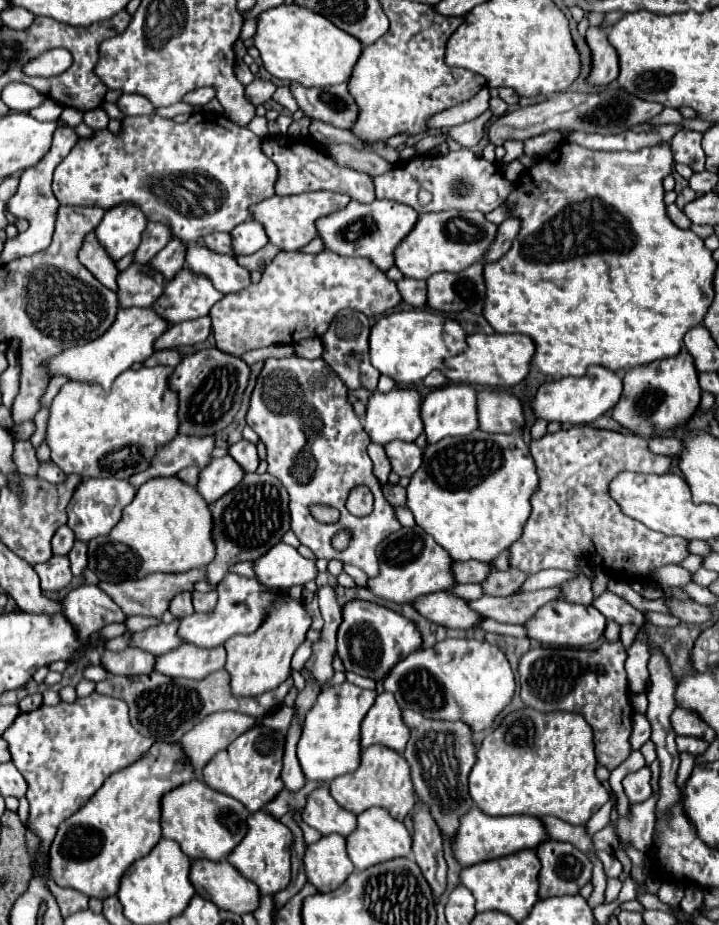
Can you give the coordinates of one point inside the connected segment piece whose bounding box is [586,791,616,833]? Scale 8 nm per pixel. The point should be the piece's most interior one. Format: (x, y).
(601, 819)

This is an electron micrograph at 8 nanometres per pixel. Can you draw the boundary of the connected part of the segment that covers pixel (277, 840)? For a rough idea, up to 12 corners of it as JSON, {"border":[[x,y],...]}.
{"border":[[252,813],[226,857],[260,895],[290,883],[290,829]]}

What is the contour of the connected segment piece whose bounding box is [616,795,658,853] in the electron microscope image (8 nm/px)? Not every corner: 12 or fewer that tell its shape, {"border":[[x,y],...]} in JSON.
{"border":[[658,795],[630,807],[630,819],[618,819],[622,843],[650,851]]}

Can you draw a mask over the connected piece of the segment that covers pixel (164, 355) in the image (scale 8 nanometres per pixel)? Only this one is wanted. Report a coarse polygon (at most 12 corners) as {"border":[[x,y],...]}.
{"border":[[156,351],[146,367],[180,363],[182,355],[178,351]]}

